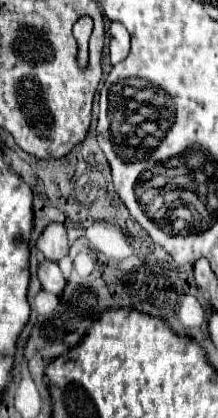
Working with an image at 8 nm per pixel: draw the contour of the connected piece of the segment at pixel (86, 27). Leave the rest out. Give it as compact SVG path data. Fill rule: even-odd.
M82 17L73 25L72 32L79 45L77 62L82 69L87 67L88 41L93 29L93 21L90 17Z

